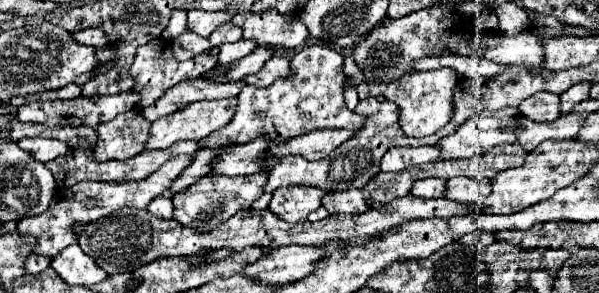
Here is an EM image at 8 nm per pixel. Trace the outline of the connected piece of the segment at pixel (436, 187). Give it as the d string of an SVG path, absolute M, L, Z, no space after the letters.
M421 179L417 181L411 191L411 195L421 197L421 199L437 199L443 197L445 193L445 181L443 179Z

